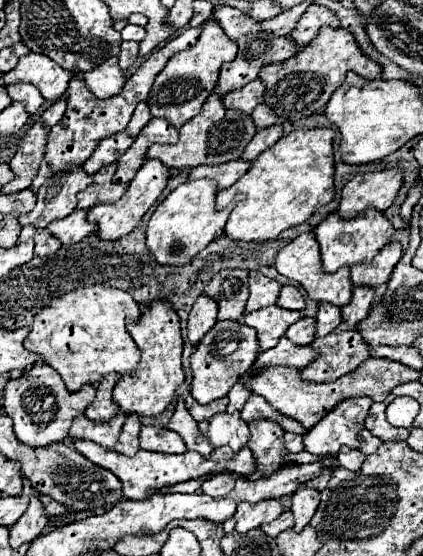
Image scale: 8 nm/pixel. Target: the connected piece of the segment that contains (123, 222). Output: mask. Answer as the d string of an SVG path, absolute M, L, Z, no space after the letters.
M146 160L142 164L142 168L136 172L136 176L132 178L132 182L128 184L126 194L114 202L114 204L96 204L90 212L88 212L88 220L98 224L98 236L104 240L116 240L126 236L128 232L132 232L138 222L142 220L142 216L148 212L148 208L158 200L158 196L162 194L162 190L166 188L168 182L168 168L164 164L160 164L158 160Z

